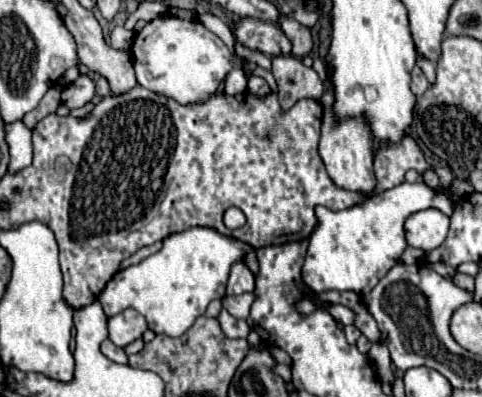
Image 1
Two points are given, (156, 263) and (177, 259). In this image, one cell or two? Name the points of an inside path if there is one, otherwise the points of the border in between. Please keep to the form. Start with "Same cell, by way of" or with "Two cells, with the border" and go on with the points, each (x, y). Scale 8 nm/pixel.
Same cell, by way of (167, 271)

